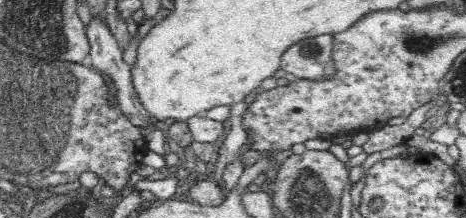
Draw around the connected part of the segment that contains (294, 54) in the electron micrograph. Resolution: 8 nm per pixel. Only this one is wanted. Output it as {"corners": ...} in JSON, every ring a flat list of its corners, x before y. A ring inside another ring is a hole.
{"corners":[[321,34,290,45,280,57,280,68,297,78,333,77,332,34]]}

